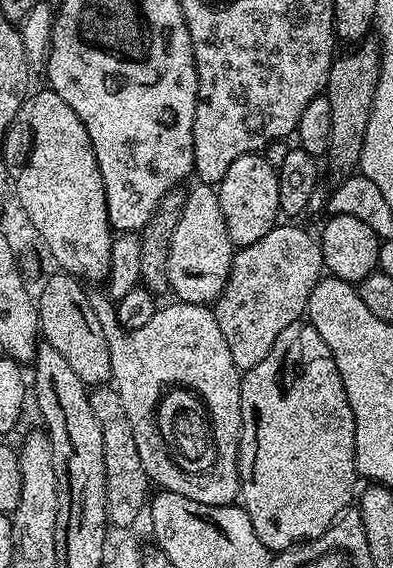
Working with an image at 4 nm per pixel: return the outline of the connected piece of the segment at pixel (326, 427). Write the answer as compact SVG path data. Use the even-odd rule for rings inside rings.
M298 321L287 325L279 337L275 337L275 345L271 345L271 353L259 361L241 377L241 396L243 397L243 429L237 454L237 468L241 482L240 506L244 507L247 517L251 517L251 525L255 528L255 537L263 541L270 552L288 551L289 548L317 539L331 524L337 522L339 516L346 510L349 502L354 502L358 490L359 476L357 474L357 458L355 457L355 417L351 413L351 405L347 401L347 393L343 389L343 381L339 377L339 369L335 365L335 357L331 357L331 349L327 349L327 341L319 337L317 330L308 321Z

